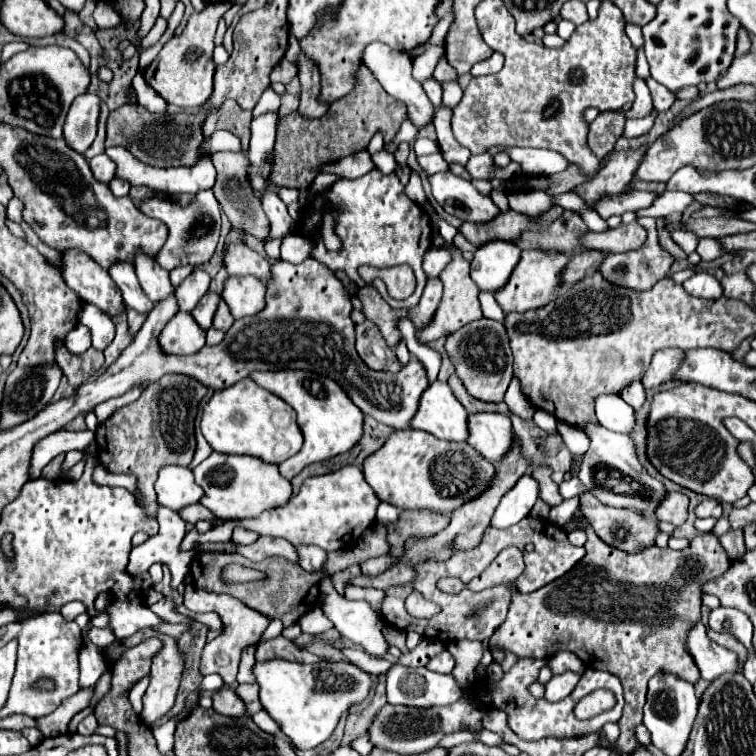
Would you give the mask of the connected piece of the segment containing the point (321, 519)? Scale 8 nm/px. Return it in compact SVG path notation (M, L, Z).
M343 466L335 472L323 476L311 476L303 482L299 494L291 496L287 504L265 510L261 516L253 520L228 520L212 528L206 533L199 533L197 528L189 531L181 542L181 551L188 551L194 543L225 542L230 540L232 530L236 526L255 530L257 534L269 534L289 540L293 546L297 544L315 544L325 552L333 552L339 548L349 548L357 542L365 528L375 522L375 510L379 506L379 498L373 488L365 482L363 470L359 466Z

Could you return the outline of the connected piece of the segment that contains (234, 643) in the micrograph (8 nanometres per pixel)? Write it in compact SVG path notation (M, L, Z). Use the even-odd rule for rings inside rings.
M185 586L183 598L185 598L183 600L185 608L189 608L191 612L199 612L199 614L201 612L215 612L215 614L219 614L219 618L223 622L223 632L215 640L207 642L207 646L203 648L199 672L201 672L201 676L219 674L223 678L225 686L231 686L237 678L237 668L239 668L243 646L257 644L261 640L265 628L269 626L269 618L259 614L257 610L241 604L237 598L233 598L229 594L213 594L213 592L205 592L201 588L195 588L195 586Z

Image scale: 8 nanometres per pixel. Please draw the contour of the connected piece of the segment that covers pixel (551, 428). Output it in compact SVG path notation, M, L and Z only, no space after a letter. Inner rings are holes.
M535 410L533 420L535 420L535 424L539 424L539 428L541 428L541 430L545 430L545 432L549 432L549 434L557 430L555 418L551 418L551 414L549 414L549 412L545 412L545 410Z

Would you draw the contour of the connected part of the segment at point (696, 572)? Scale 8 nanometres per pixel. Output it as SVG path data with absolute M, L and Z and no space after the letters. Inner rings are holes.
M587 528L585 532L587 554L581 564L577 564L573 572L567 572L553 584L547 584L545 588L533 594L513 592L507 620L495 630L489 644L503 646L517 656L533 658L549 658L559 650L569 650L577 654L585 666L615 674L625 690L625 706L618 722L621 736L617 738L617 742L601 738L599 746L609 748L617 754L630 754L641 745L635 738L635 728L643 722L641 708L645 704L649 676L657 672L673 672L689 682L699 680L697 666L693 664L693 658L685 652L685 632L689 632L689 624L701 620L701 580L721 576L725 568L729 568L729 556L713 532L695 536L687 550L649 546L633 554L605 544L591 528Z

